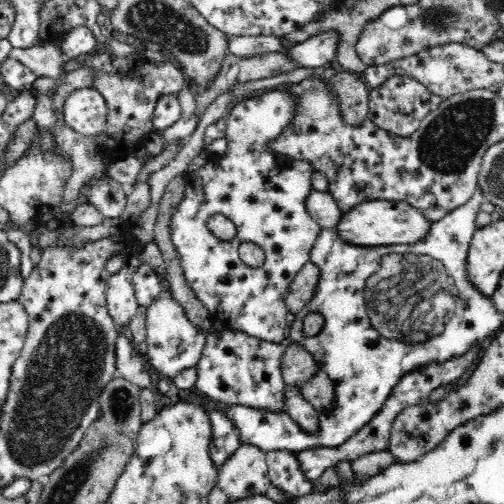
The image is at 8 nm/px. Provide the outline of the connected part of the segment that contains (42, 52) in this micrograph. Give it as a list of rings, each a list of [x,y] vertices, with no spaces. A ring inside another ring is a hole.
[[[42,44],[35,47],[28,50],[12,48],[3,62],[6,62],[8,58],[18,60],[37,76],[47,76],[57,81],[62,80],[65,75],[64,62],[67,58],[51,44]]]

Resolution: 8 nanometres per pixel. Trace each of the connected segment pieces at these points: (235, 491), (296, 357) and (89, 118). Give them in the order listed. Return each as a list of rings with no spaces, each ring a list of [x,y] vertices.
[[[243,444],[217,468],[217,484],[229,501],[265,495],[271,486],[266,452],[253,444]]]
[[[289,341],[281,363],[284,382],[291,386],[301,387],[320,369],[312,354],[308,353],[300,343]]]
[[[92,87],[72,91],[63,106],[66,125],[87,138],[105,130],[106,114],[108,109],[104,97]]]

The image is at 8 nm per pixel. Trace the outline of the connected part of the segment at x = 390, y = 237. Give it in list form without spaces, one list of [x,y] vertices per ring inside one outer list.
[[[375,200],[360,203],[343,213],[337,224],[337,231],[342,240],[356,246],[412,246],[430,232],[431,224],[424,213],[404,201]]]

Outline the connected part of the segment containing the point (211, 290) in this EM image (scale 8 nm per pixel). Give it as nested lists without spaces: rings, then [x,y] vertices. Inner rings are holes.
[[[283,87],[273,88],[270,90],[265,90],[251,96],[247,96],[244,99],[239,99],[235,101],[227,110],[225,115],[225,138],[226,145],[228,145],[228,150],[226,152],[215,154],[214,157],[210,157],[209,161],[201,166],[198,170],[189,171],[185,177],[185,191],[181,203],[177,206],[177,211],[174,211],[171,216],[171,233],[172,242],[175,246],[176,252],[179,254],[182,269],[184,269],[184,275],[186,276],[186,282],[188,286],[196,293],[196,296],[200,299],[206,309],[208,309],[209,316],[212,318],[214,324],[226,326],[230,329],[239,330],[240,332],[245,332],[250,336],[259,338],[261,341],[280,343],[287,341],[288,339],[288,324],[286,324],[286,315],[289,313],[288,307],[285,303],[285,296],[288,292],[289,286],[296,277],[296,274],[303,270],[304,266],[308,264],[309,254],[311,248],[314,246],[315,240],[322,231],[320,225],[316,221],[312,220],[310,213],[308,213],[306,208],[306,201],[310,191],[312,190],[311,176],[314,170],[312,170],[312,165],[306,161],[294,161],[291,167],[284,166],[280,161],[276,159],[276,154],[269,150],[271,142],[276,140],[280,134],[288,128],[290,124],[294,121],[294,116],[297,107],[297,100],[299,96],[293,96],[293,94]],[[213,214],[223,214],[226,218],[229,218],[235,225],[236,234],[230,240],[222,240],[216,237],[214,234],[208,231],[206,227],[206,220],[210,218]],[[243,242],[254,243],[262,250],[264,250],[265,261],[263,266],[260,268],[251,268],[246,266],[240,255],[238,254],[239,246]]]

